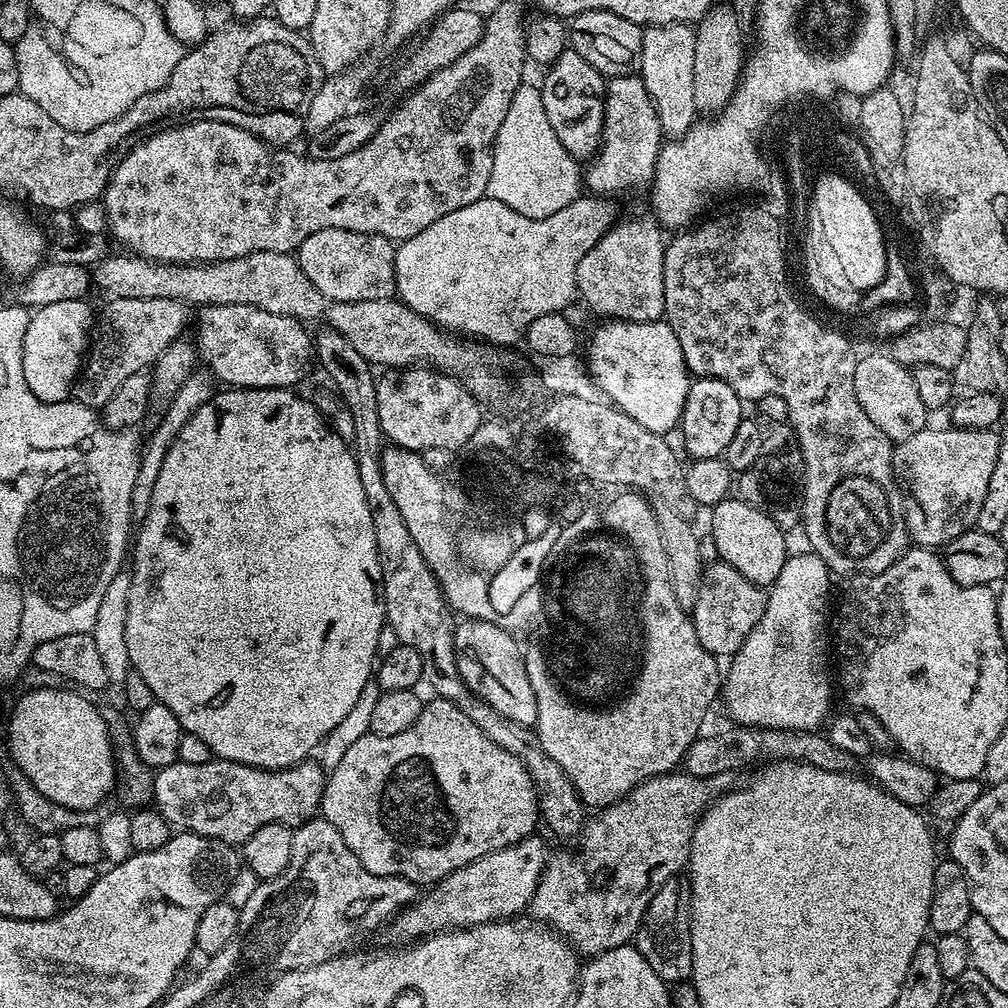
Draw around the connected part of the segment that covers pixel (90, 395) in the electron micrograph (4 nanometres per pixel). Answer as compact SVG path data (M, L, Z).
M112 298L94 320L90 333L90 343L86 349L86 359L82 365L82 374L77 376L74 385L75 403L93 410L103 409L104 404L130 378L130 374L138 374L151 369L159 356L164 353L170 342L181 339L184 323L188 320L189 309L178 300L166 298Z

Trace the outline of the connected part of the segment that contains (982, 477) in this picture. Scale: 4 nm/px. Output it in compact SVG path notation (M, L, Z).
M925 426L914 438L906 438L895 445L892 469L902 485L906 497L908 535L913 545L933 550L943 549L954 538L969 531L977 523L982 504L986 499L987 486L998 462L1000 437L995 431L983 428L932 428Z

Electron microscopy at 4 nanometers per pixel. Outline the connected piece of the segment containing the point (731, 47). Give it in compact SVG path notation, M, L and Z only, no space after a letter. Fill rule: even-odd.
M717 6L711 8L707 14L702 17L701 20L695 25L696 41L694 42L694 106L697 113L704 114L704 112L712 112L708 114L719 114L723 108L726 107L733 93L736 92L736 85L739 84L741 75L746 63L746 48L744 52L744 32L740 29L740 20L736 17L736 12L732 8L723 8L723 6Z

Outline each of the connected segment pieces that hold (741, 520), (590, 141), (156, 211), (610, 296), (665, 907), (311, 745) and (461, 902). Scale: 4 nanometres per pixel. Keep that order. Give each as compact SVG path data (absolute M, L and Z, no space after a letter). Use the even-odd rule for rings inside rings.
M739 498L718 502L711 509L712 528L710 535L718 546L718 557L723 563L734 566L742 578L761 586L770 586L782 574L782 566L788 560L790 549L784 541L785 529L777 526L762 510L750 506Z
M565 50L558 59L547 69L548 77L544 84L539 85L542 94L542 106L546 106L546 119L550 121L550 127L554 134L558 134L558 142L566 146L569 154L576 157L577 161L584 162L596 155L600 148L600 135L604 125L604 90L606 87L605 77L582 54L571 50Z
M193 120L191 122L185 122L182 124L177 124L173 127L163 129L159 132L155 132L152 136L145 138L145 140L141 143L136 145L135 148L129 149L128 152L123 153L119 157L120 165L117 163L112 170L112 177L108 179L108 184L104 188L104 195L102 197L102 203L104 206L104 217L108 219L108 226L107 231L110 233L111 239L113 241L121 240L122 243L125 244L127 251L129 253L135 254L137 256L143 256L145 258L175 258L177 261L180 262L215 262L217 260L229 260L230 258L234 258L235 256L245 256L246 254L250 254L251 252L286 252L289 254L295 253L297 249L299 249L300 244L302 242L306 242L306 238L308 238L311 234L318 233L320 230L326 229L346 229L350 230L352 233L368 233L368 234L378 234L380 237L385 237L387 240L391 240L393 242L403 242L409 240L414 235L421 233L422 230L427 228L428 226L432 225L434 222L438 220L438 218L444 217L444 213L436 212L436 216L432 216L432 194L428 192L428 196L426 194L420 194L422 198L418 198L416 202L412 202L410 204L410 200L378 200L378 192L374 192L374 178L370 178L366 184L366 188L364 188L364 166L360 166L358 164L358 156L360 158L364 158L364 150L360 147L358 150L354 150L349 154L346 154L345 157L341 158L332 158L332 159L316 159L313 160L309 158L307 155L301 154L299 156L296 152L288 152L292 150L285 150L283 147L280 146L273 146L271 144L265 144L264 141L259 140L257 136L254 134L250 134L246 130L242 130L238 126L230 126L226 122L214 122L213 120ZM176 216L181 216L184 221L180 224L180 233L175 236L174 233L168 232L172 228L172 223L175 222Z
M655 215L632 216L629 220L617 219L612 229L604 235L578 262L576 275L576 291L579 299L588 303L592 312L597 312L605 321L625 320L626 322L654 322L664 320L664 249L666 236Z
M683 875L672 876L659 888L634 937L635 948L668 984L687 981L693 970L692 889Z
M229 387L227 390L220 391L217 391L212 399L207 400L192 415L190 422L186 422L186 426L182 426L182 430L166 450L166 458L162 458L162 470L158 470L158 482L154 482L154 494L150 494L150 506L142 514L141 520L144 521L141 524L139 521L138 531L134 536L134 547L130 552L132 585L130 586L129 606L126 607L126 645L129 650L131 667L138 674L142 674L142 678L150 685L150 690L154 690L156 703L166 706L166 710L172 711L174 718L178 718L181 729L194 734L194 738L202 741L212 751L215 759L262 768L265 772L277 772L280 768L288 768L292 764L309 759L319 749L326 734L330 734L330 730L334 730L334 726L338 726L338 722L342 722L342 718L346 718L346 714L354 706L354 702L358 702L358 694L362 694L362 690L373 679L374 665L378 660L376 647L380 644L380 635L386 632L378 550L375 549L374 527L370 520L369 507L366 506L365 491L362 490L353 449L338 433L332 431L325 418L317 411L315 403L311 399L303 400L302 397L295 396L295 391L286 388Z
M533 834L526 840L519 840L516 844L506 846L502 850L494 850L458 870L454 870L446 878L437 880L427 889L425 894L417 895L416 901L403 908L394 918L391 925L392 932L401 936L401 941L415 942L426 936L434 936L438 932L459 930L461 928L473 928L479 924L491 924L505 918L516 918L520 911L531 905L533 896L536 895L536 887L540 881L540 875L544 872L544 866L548 863L549 849L544 849L544 844L539 840L539 835Z

